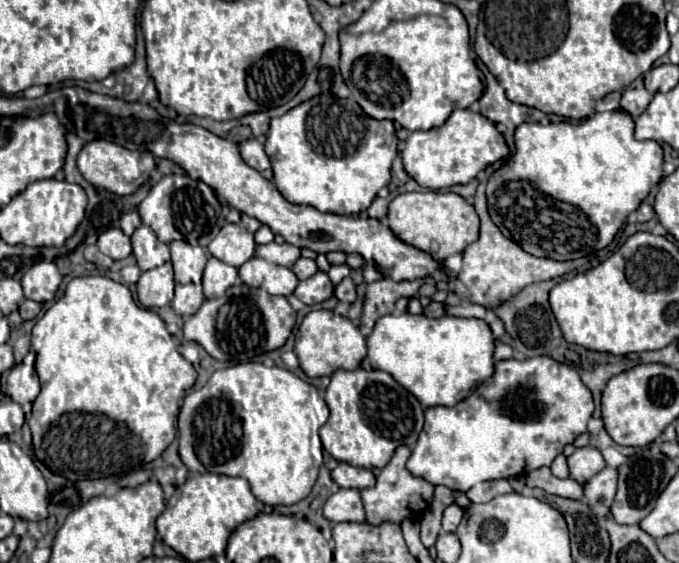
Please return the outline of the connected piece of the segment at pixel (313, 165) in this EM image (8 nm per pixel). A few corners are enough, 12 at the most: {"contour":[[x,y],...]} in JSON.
{"contour":[[314,96],[272,118],[278,192],[368,210],[398,156],[394,122]]}

